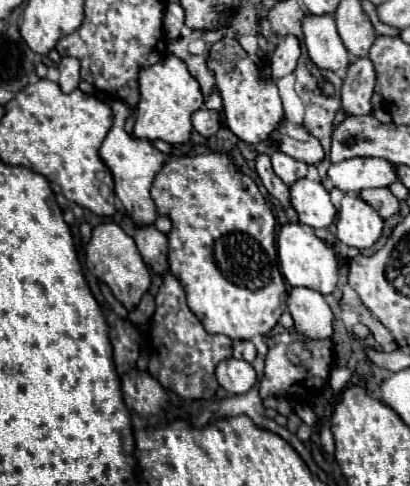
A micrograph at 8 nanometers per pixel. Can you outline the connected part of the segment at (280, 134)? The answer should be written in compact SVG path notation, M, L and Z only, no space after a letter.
M287 118L283 120L283 124L279 124L279 128L275 128L275 132L271 132L269 142L277 150L307 164L317 164L325 156L319 140L311 136L311 132L307 132L305 126L297 126Z

